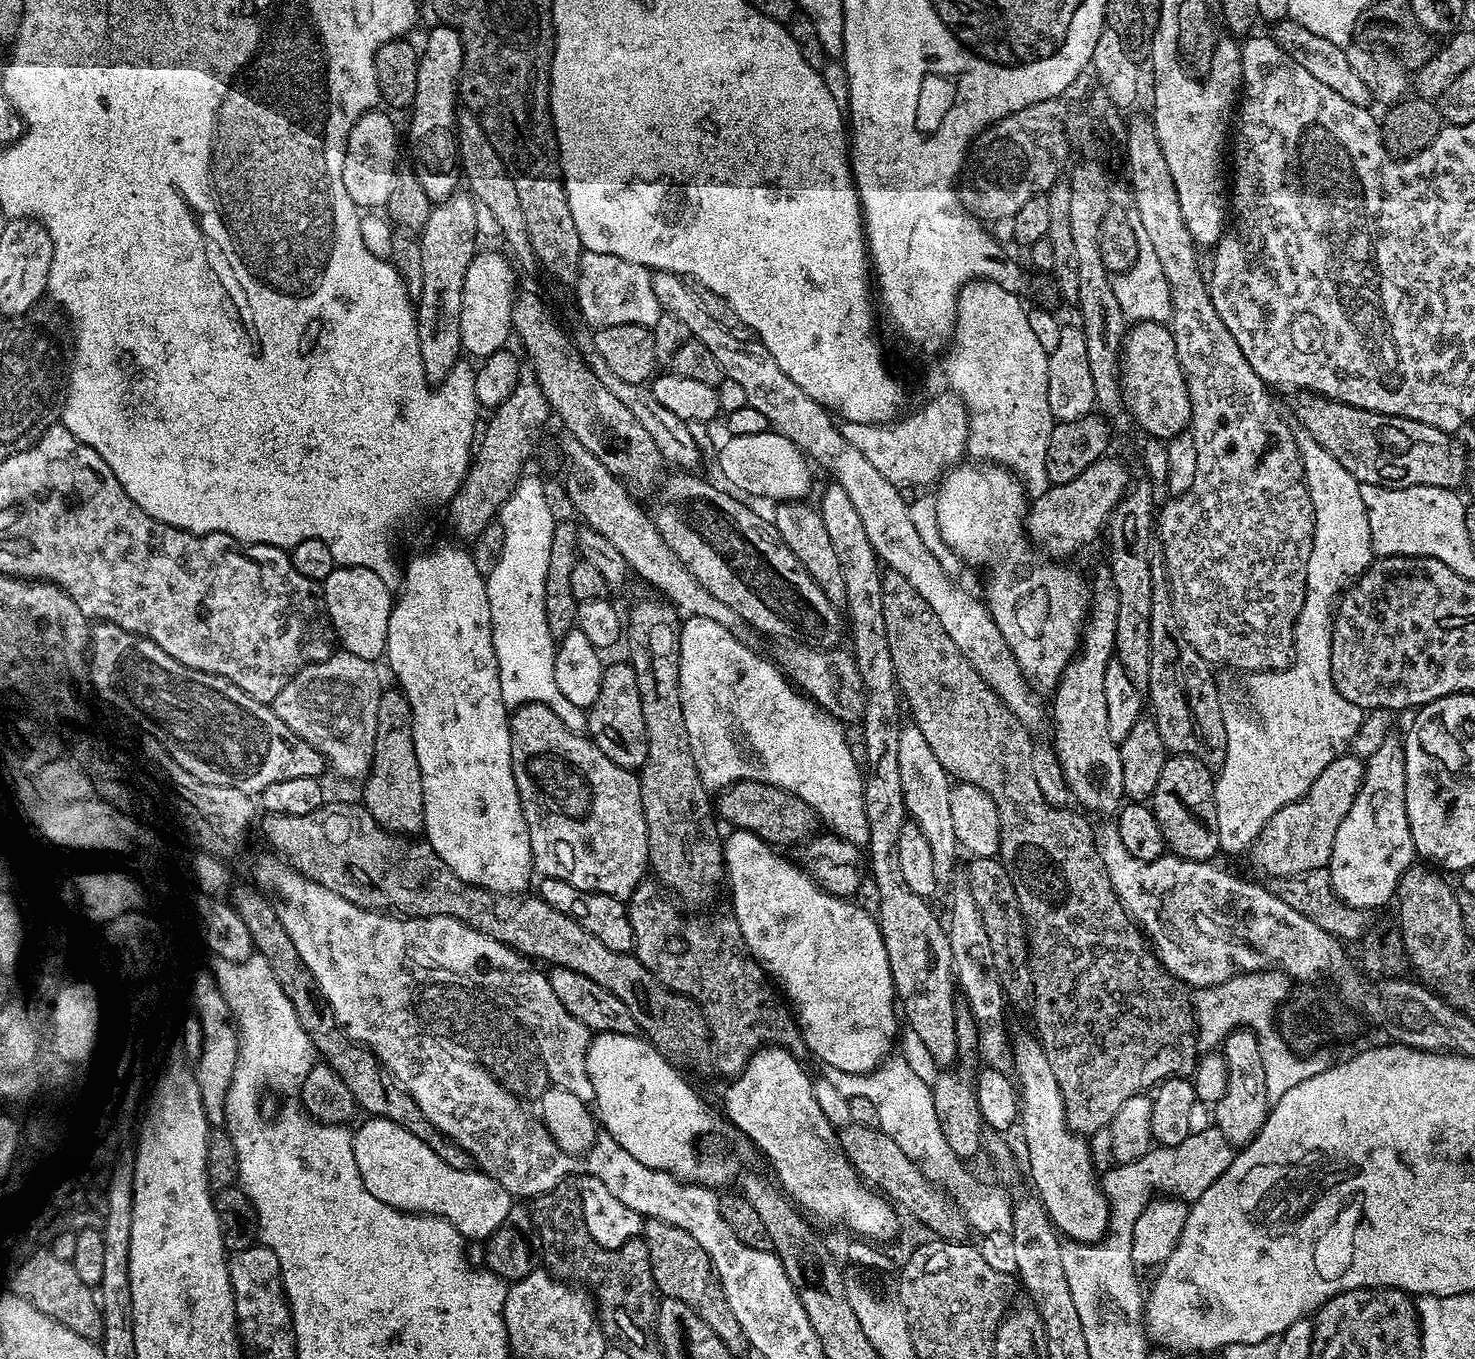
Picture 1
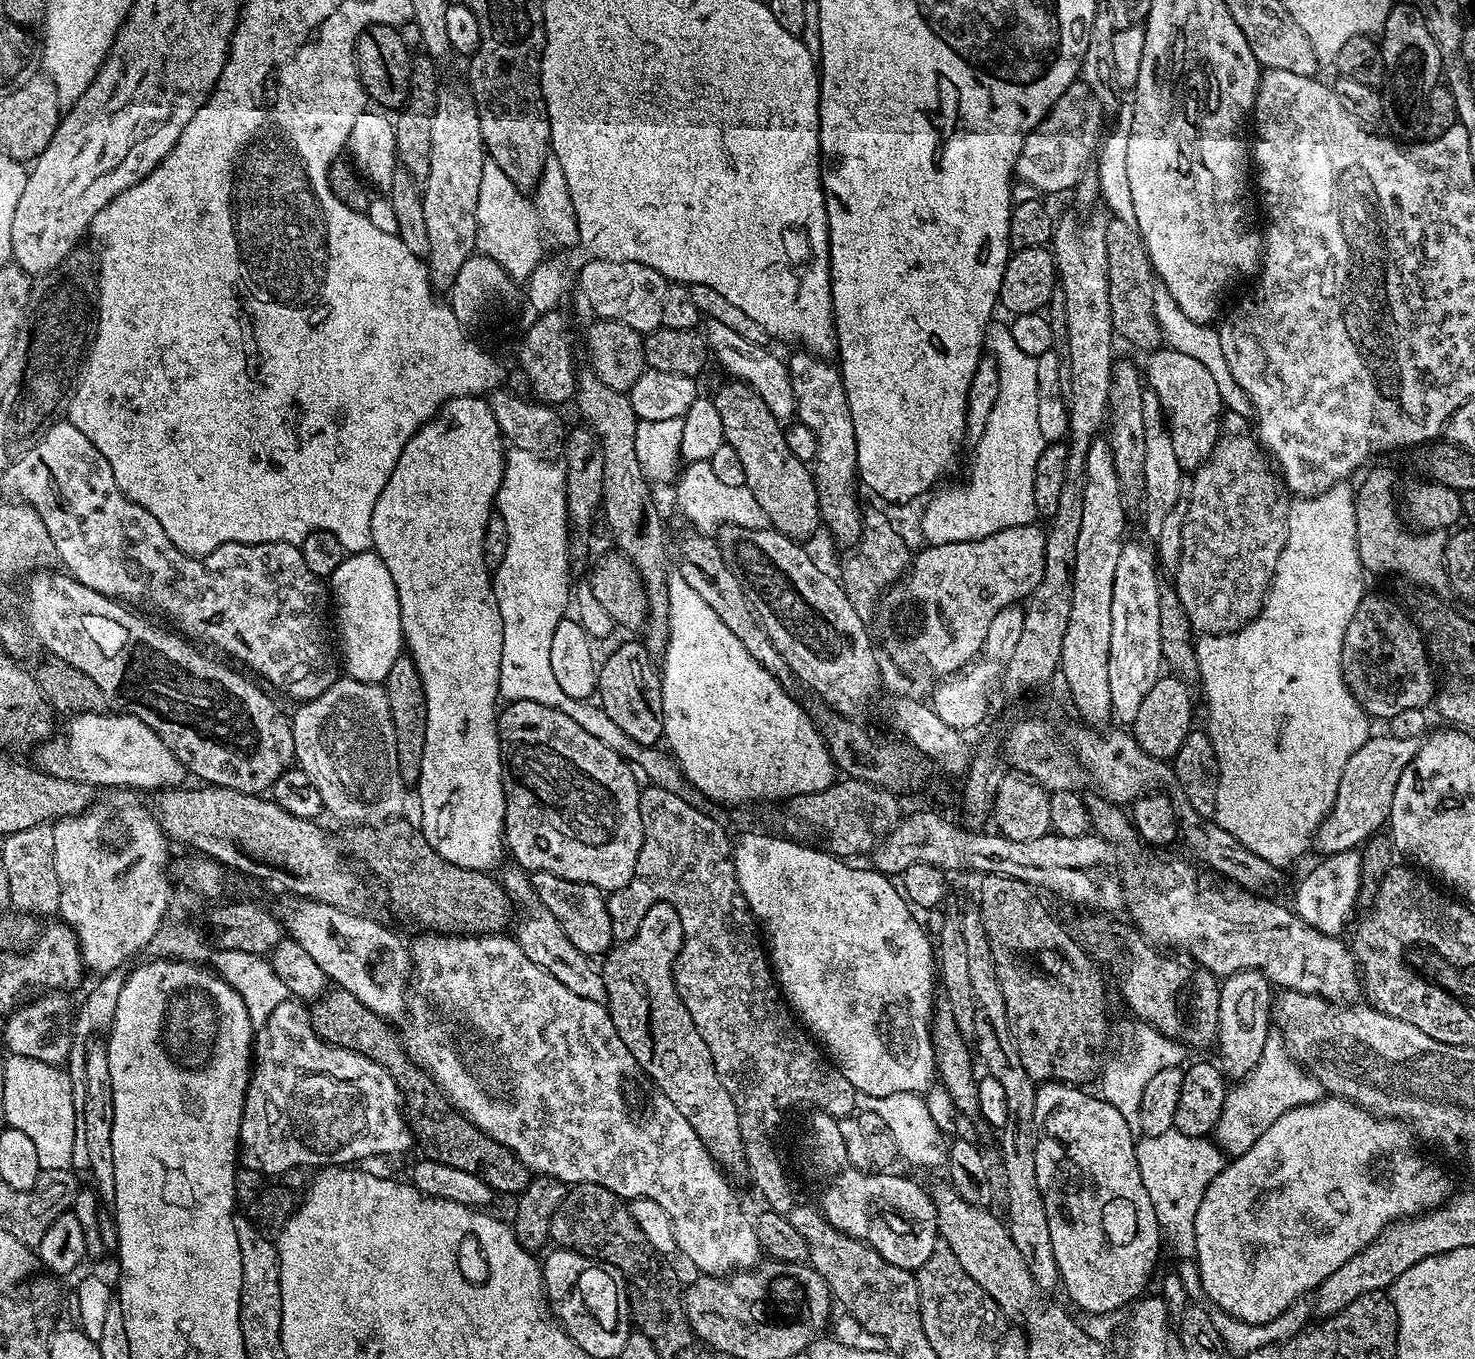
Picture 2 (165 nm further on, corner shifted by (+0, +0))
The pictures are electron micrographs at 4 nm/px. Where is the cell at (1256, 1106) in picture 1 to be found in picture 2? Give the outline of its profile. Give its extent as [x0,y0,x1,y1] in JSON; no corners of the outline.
[1216,968,1274,1082]

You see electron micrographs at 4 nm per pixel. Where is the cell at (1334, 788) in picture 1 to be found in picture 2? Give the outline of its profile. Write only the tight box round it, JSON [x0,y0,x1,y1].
[1314,734,1420,857]

